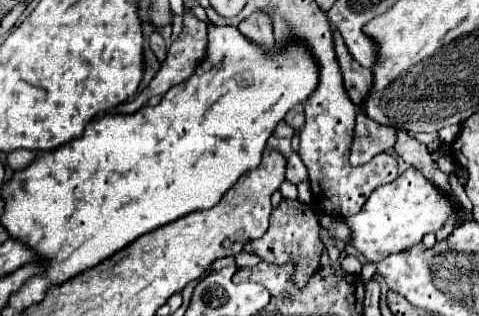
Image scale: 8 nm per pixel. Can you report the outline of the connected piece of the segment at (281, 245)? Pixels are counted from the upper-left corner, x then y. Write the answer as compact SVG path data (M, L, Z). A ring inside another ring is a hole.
M283 199L279 203L279 207L275 207L271 213L271 223L269 223L267 233L261 239L249 241L243 247L243 251L255 253L263 261L275 263L275 265L283 265L287 261L293 261L297 265L303 263L303 275L309 277L311 273L315 273L319 269L319 255L321 255L323 247L325 245L321 241L321 223L317 221L313 209L305 203L301 203L299 199Z

